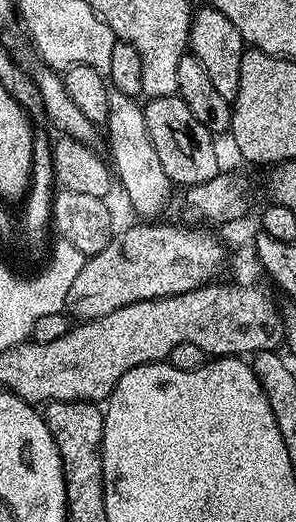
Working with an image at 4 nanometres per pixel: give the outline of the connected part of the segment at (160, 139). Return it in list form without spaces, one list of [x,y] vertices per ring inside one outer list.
[[[168,95],[158,99],[149,99],[144,104],[147,133],[151,133],[151,141],[155,145],[155,153],[159,153],[159,162],[163,165],[163,173],[175,185],[182,188],[194,187],[200,183],[211,181],[219,173],[217,167],[217,147],[215,136],[187,109],[181,96]]]

